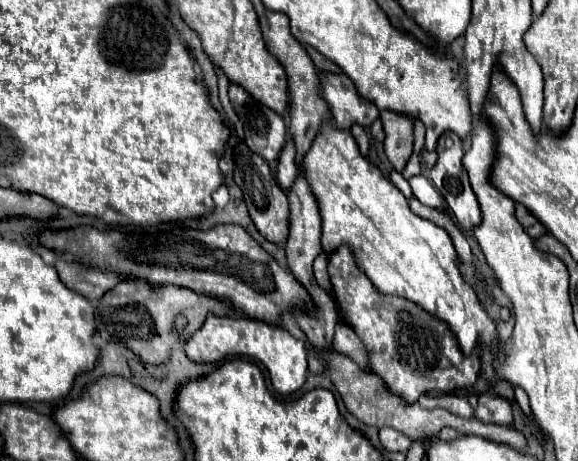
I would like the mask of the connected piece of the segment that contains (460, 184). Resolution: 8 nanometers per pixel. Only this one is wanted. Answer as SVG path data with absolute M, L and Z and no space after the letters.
M446 132L442 134L442 138L438 138L438 144L436 144L436 154L438 154L438 160L434 164L434 168L428 172L434 188L440 192L440 196L446 200L450 212L454 214L454 220L458 222L458 226L462 228L464 234L472 236L472 228L478 226L478 222L482 222L482 210L478 206L478 198L476 194L472 192L472 186L468 182L468 174L462 166L462 158L464 158L464 142L454 134L454 132Z

